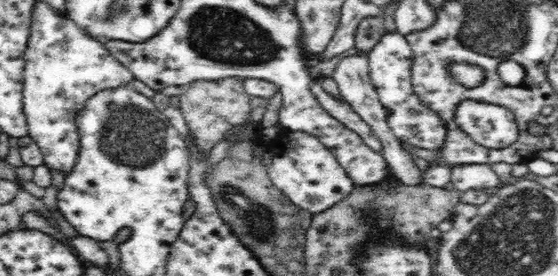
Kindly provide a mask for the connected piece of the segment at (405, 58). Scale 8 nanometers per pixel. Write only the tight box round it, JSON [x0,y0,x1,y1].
[367,31,448,151]

